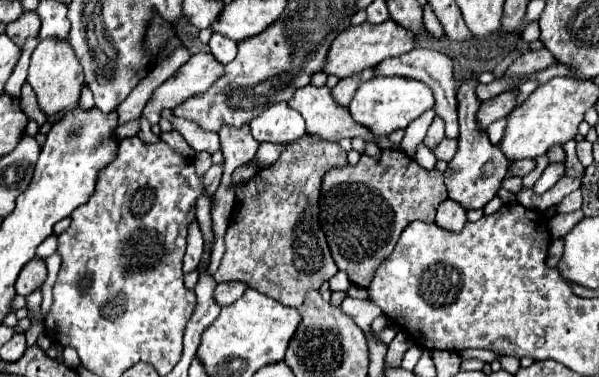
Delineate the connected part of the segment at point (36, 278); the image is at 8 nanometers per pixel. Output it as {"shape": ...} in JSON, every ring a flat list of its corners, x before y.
{"shape":[[32,258,20,272,16,280,16,292,20,296,28,296,38,290,46,280,46,264,40,258]]}

